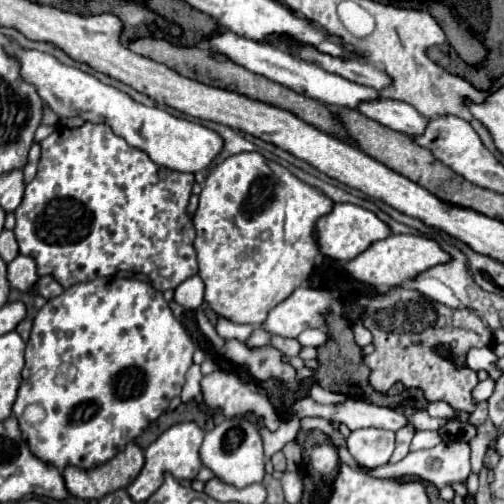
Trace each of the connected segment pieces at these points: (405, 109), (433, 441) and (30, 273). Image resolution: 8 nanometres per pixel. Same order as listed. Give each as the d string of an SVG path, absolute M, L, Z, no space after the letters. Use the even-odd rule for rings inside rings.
M379 100L379 104L371 104L371 108L359 108L361 114L365 114L367 118L403 132L407 136L421 136L427 128L427 118L421 116L413 106L403 104L403 102L395 102L395 100Z
M417 432L413 442L411 442L411 450L421 450L421 448L433 448L441 442L441 436L437 432Z
M17 254L7 264L7 280L9 280L11 288L17 288L21 292L31 292L37 278L39 276L35 272L35 260L31 260L31 256Z

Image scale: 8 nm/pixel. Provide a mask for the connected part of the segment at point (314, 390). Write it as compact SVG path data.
M318 383L312 384L309 394L316 402L321 404L339 404L345 402L348 398L344 394L326 391Z

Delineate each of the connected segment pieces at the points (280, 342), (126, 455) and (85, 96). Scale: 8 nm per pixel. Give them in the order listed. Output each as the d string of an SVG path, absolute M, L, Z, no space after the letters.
M271 336L269 344L271 344L273 348L277 348L277 350L281 350L281 352L287 354L287 356L297 356L297 352L301 350L301 346L299 346L297 340L293 340L293 338L283 338L283 336Z
M129 442L125 450L101 466L89 470L67 466L63 470L63 480L71 496L99 500L109 492L127 488L127 484L139 474L139 468L143 468L143 450L135 442Z
M7 38L3 50L9 58L15 58L21 64L19 66L21 78L35 86L39 98L59 118L79 116L85 122L107 124L129 146L143 150L159 166L165 166L165 168L177 170L177 172L199 172L199 170L205 170L223 148L223 140L219 140L219 134L201 126L199 122L171 116L169 112L165 112L161 108L143 106L143 104L135 102L129 94L125 94L109 84L103 84L93 74L87 74L81 68L73 68L73 66L59 62L51 54L23 48L13 38Z

